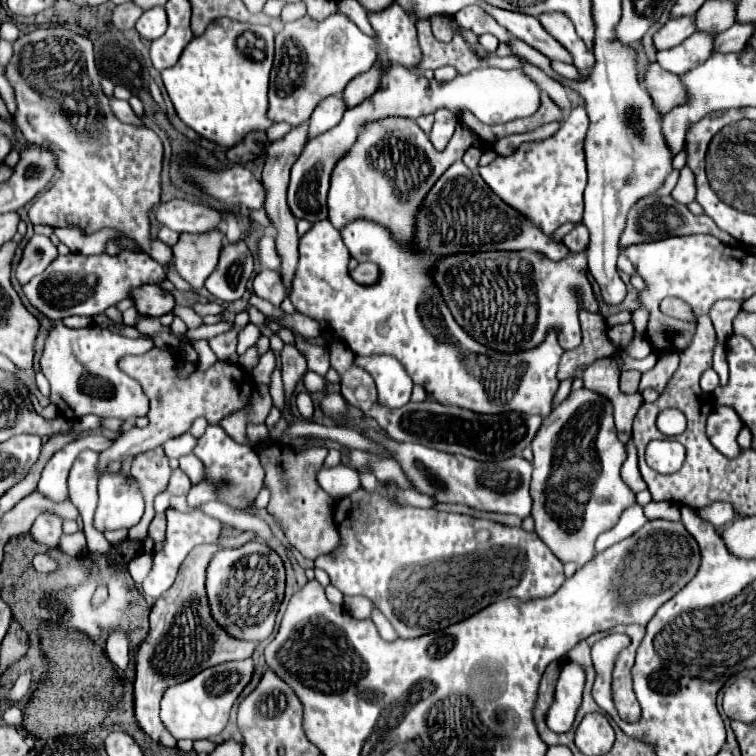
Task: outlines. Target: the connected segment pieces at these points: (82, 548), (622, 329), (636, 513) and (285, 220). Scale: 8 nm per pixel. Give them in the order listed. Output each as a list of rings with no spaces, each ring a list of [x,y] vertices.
[[[80,530],[80,532],[72,534],[72,536],[64,536],[64,538],[60,540],[60,546],[58,546],[58,548],[60,548],[60,550],[64,550],[66,554],[82,556],[84,552],[88,552],[88,548],[86,548],[86,536],[84,536],[84,532]]]
[[[628,322],[628,324],[618,324],[618,326],[612,326],[608,330],[608,336],[610,340],[614,340],[614,344],[618,344],[620,348],[624,348],[624,344],[628,344],[634,336],[634,326]]]
[[[638,504],[628,506],[628,508],[622,512],[620,522],[616,524],[616,528],[604,532],[602,536],[598,536],[598,540],[596,540],[596,550],[602,552],[602,550],[606,550],[608,546],[626,540],[628,536],[636,534],[636,532],[642,528],[642,524],[646,524],[646,522],[648,522],[648,518],[644,516],[642,506],[638,506]]]
[[[308,122],[292,128],[284,138],[270,144],[270,148],[266,152],[264,172],[262,172],[262,184],[264,184],[264,190],[266,190],[264,210],[266,210],[266,214],[268,214],[268,218],[274,226],[274,232],[276,232],[276,250],[278,250],[278,256],[282,260],[280,276],[282,276],[282,282],[284,282],[288,292],[292,290],[292,278],[294,278],[296,268],[298,268],[298,234],[296,234],[296,220],[294,220],[294,216],[292,216],[292,212],[286,204],[286,188],[288,188],[290,168],[298,160],[298,156],[302,154],[306,142],[308,142]]]

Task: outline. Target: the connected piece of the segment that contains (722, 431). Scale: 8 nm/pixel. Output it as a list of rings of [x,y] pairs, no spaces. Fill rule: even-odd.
[[[718,406],[708,416],[706,434],[718,452],[722,452],[728,458],[734,458],[734,456],[738,456],[738,450],[740,450],[740,446],[736,442],[740,428],[742,428],[742,420],[736,414],[736,410],[730,406]]]

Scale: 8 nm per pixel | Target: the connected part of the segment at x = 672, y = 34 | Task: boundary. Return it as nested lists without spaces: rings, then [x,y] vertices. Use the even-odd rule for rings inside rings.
[[[680,16],[670,18],[656,34],[654,34],[654,46],[658,50],[666,50],[672,46],[678,46],[684,42],[690,34],[696,32],[696,18],[694,16]]]

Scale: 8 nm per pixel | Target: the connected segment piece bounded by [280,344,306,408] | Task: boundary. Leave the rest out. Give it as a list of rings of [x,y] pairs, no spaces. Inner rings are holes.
[[[284,344],[280,352],[280,370],[282,370],[282,380],[284,380],[284,390],[286,390],[286,406],[290,408],[290,396],[296,386],[296,382],[306,374],[306,360],[304,356],[296,350],[294,344]]]

